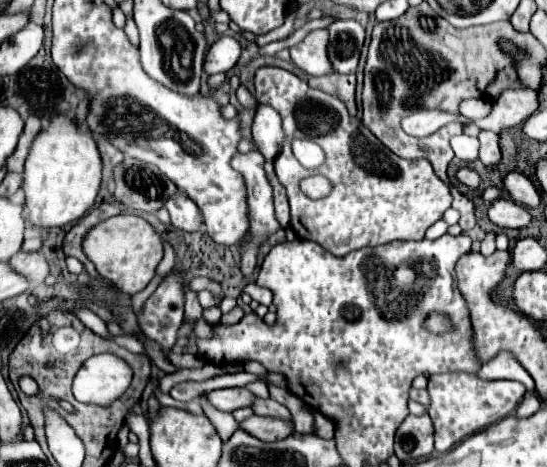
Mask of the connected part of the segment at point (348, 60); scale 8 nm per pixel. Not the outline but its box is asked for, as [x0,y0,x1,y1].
[329,19,365,73]

